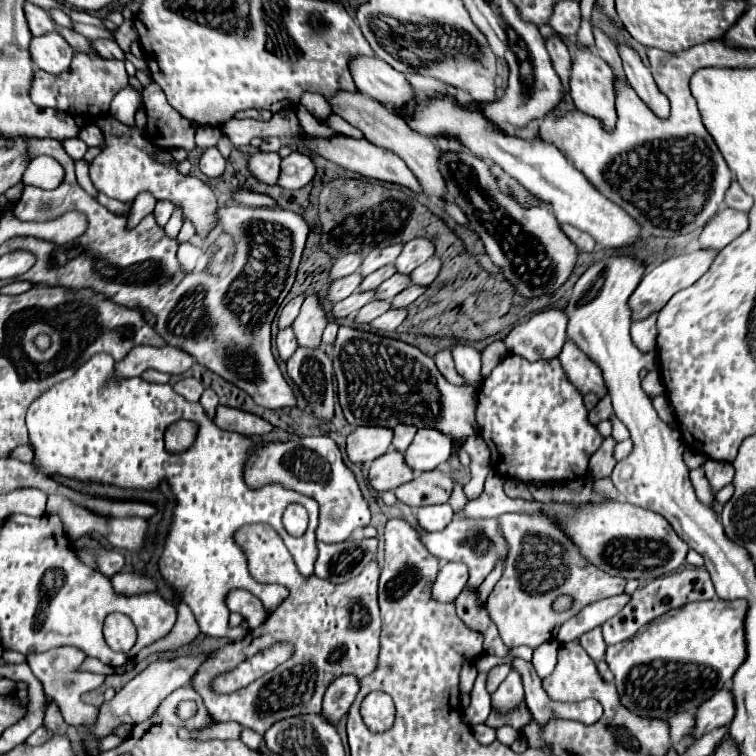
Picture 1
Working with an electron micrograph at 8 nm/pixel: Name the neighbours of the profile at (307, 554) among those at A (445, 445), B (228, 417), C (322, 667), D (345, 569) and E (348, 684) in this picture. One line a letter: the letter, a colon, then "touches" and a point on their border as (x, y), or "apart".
A: apart
B: touches (241, 433)
C: touches (287, 551)
D: touches (316, 556)
E: apart

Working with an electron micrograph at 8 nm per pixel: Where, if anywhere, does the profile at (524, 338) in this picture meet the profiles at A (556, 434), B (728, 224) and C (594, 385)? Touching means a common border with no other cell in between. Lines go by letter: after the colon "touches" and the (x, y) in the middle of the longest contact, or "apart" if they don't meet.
A: touches (530, 359)
B: apart
C: touches (562, 347)

